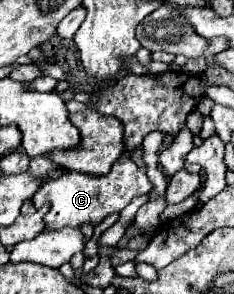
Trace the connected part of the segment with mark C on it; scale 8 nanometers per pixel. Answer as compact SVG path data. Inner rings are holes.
M123 153L121 159L115 161L115 165L111 167L107 175L93 177L93 175L85 175L77 171L67 171L59 179L45 181L39 187L39 191L33 195L33 203L35 207L41 207L45 203L51 205L49 213L45 215L45 229L57 231L61 227L81 227L83 223L91 223L95 227L107 215L121 213L135 197L149 195L151 191L153 191L153 185L149 177L145 175L145 169L133 163L127 153Z

